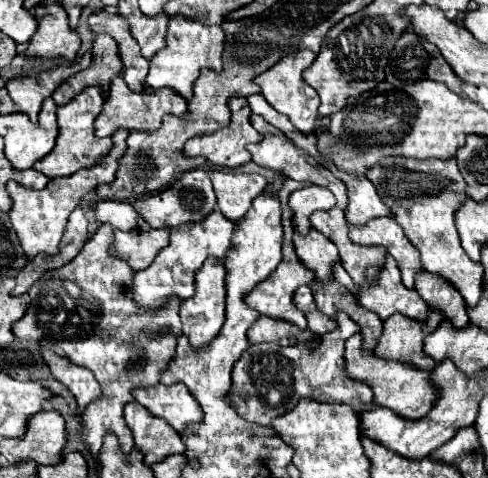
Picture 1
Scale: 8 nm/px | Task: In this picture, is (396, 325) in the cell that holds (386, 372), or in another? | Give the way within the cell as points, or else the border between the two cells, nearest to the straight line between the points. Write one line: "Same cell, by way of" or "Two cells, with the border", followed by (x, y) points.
Two cells, with the border (374, 351), (377, 358), (382, 358), (386, 361), (409, 363), (411, 366), (416, 366), (419, 370), (425, 370), (426, 373), (433, 370)

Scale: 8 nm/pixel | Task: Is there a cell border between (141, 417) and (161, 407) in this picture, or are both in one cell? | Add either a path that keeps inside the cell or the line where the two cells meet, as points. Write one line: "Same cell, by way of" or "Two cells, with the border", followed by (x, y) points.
Two cells, with the border (134, 399), (141, 406), (146, 407), (152, 415), (165, 419), (165, 422), (168, 422), (173, 430), (182, 435)

